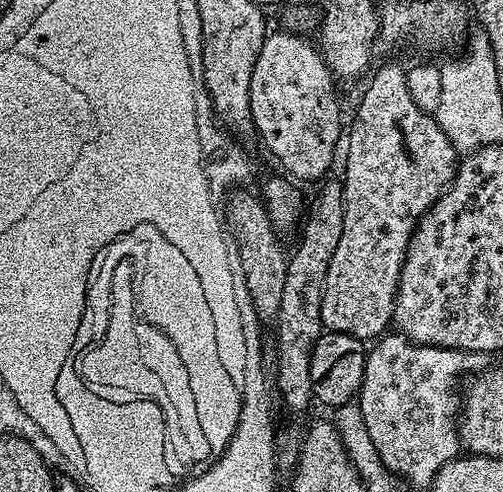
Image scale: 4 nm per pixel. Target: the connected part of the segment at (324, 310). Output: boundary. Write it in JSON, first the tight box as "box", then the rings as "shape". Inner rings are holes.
{"box":[320,66,456,340],"shape":[[[382,66],[376,70],[369,75],[370,83],[354,110],[354,123],[351,126],[349,123],[348,137],[344,142],[345,150],[347,146],[346,178],[342,182],[344,232],[340,236],[340,244],[336,244],[332,264],[328,264],[324,296],[320,304],[322,324],[327,331],[351,334],[363,340],[374,340],[387,333],[394,316],[398,281],[410,237],[419,220],[446,191],[456,169],[454,145],[448,136],[444,136],[434,114],[425,114],[416,108],[416,102],[408,92],[406,70],[398,66]]]}

